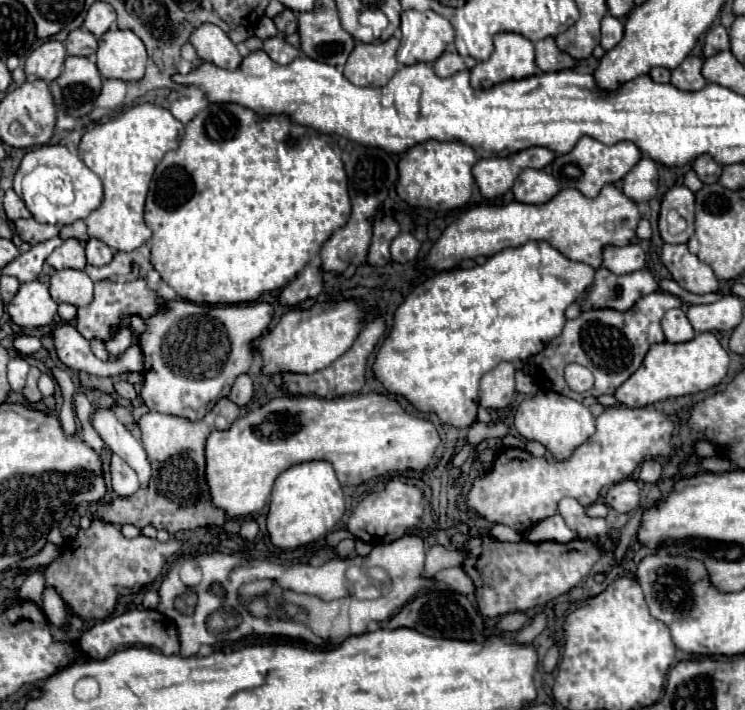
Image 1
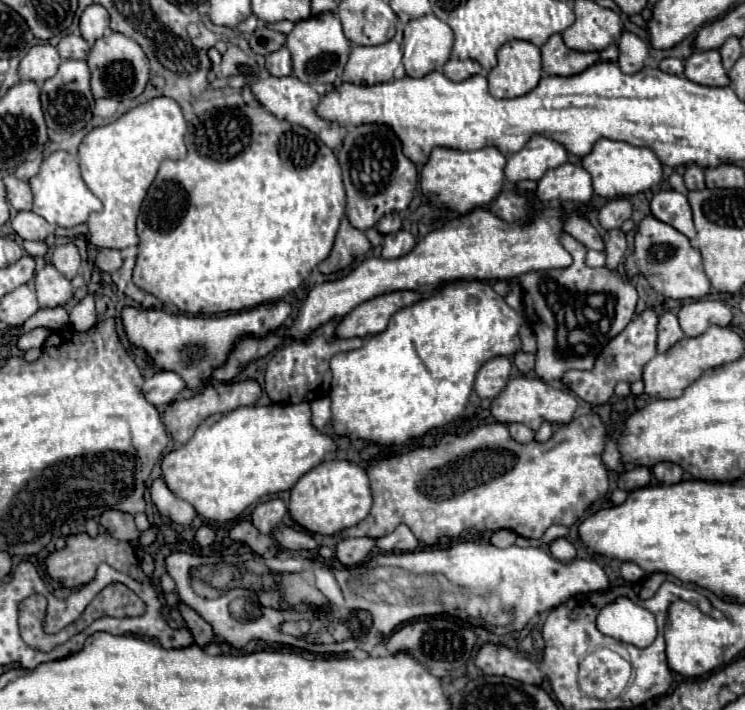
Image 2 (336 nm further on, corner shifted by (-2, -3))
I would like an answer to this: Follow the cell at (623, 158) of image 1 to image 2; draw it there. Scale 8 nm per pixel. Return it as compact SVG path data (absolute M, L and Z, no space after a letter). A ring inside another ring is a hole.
M607 138L597 140L593 150L581 160L581 166L593 178L593 192L601 198L631 196L653 188L661 180L661 162L649 148L637 148L627 142L613 142Z

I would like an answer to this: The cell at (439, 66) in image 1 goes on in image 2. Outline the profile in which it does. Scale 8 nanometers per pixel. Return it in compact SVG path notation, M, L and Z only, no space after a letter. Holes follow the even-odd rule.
M457 58L447 60L447 64L445 64L441 70L443 70L443 74L445 74L449 80L453 80L453 82L461 82L461 80L465 80L465 78L471 76L471 74L467 72L465 64L463 64L461 60L457 60Z

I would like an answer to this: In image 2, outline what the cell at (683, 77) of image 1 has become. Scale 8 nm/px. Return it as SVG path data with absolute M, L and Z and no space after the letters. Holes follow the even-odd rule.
M717 50L693 52L685 60L685 76L703 86L729 86L729 76L721 66Z

